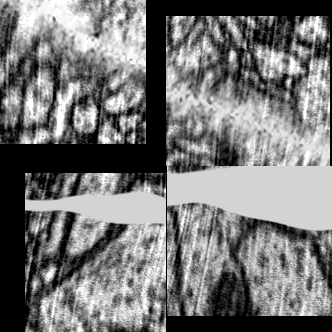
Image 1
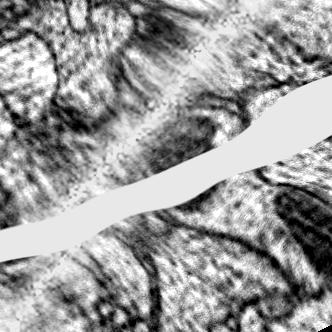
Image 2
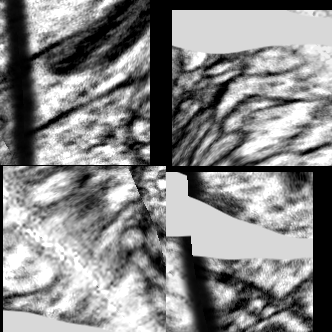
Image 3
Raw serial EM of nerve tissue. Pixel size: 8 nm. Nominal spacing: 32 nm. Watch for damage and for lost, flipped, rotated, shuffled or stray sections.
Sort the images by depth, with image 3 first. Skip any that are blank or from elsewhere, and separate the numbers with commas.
3, 1, 2

